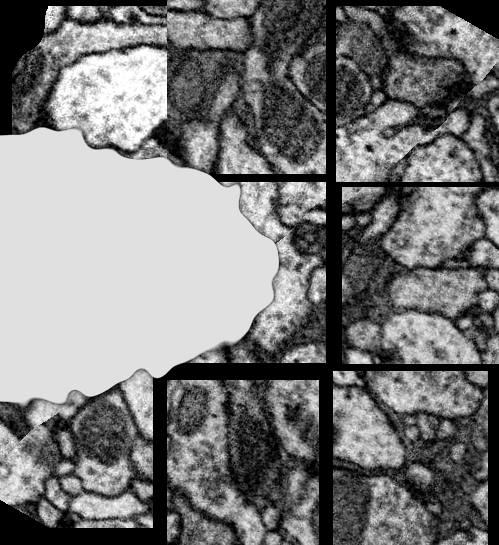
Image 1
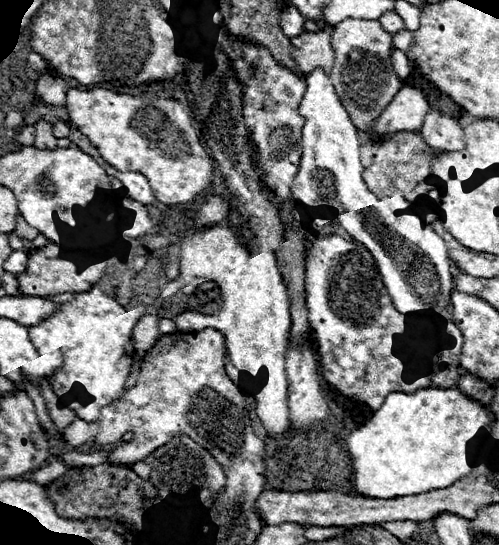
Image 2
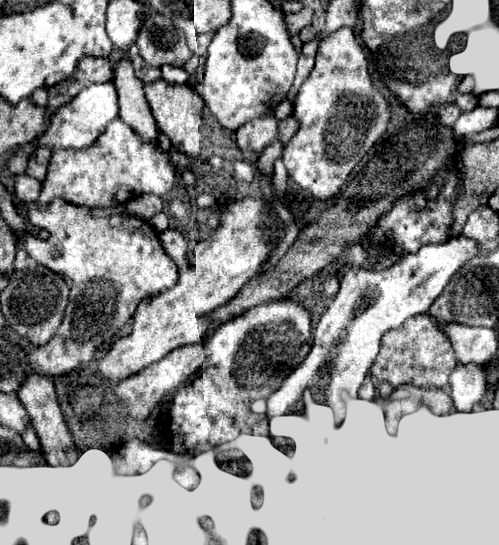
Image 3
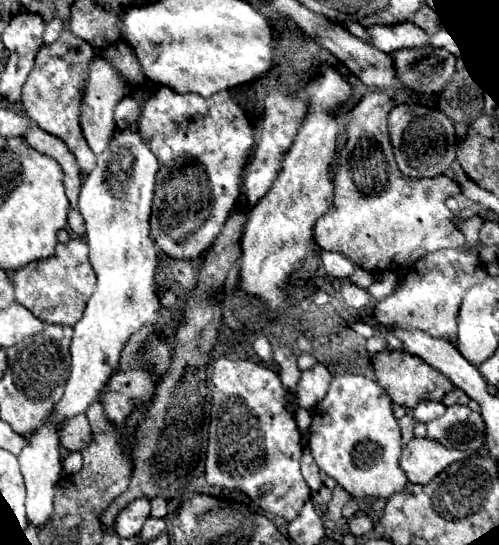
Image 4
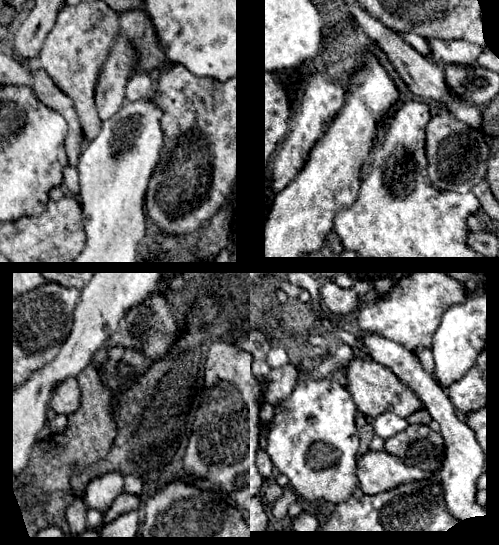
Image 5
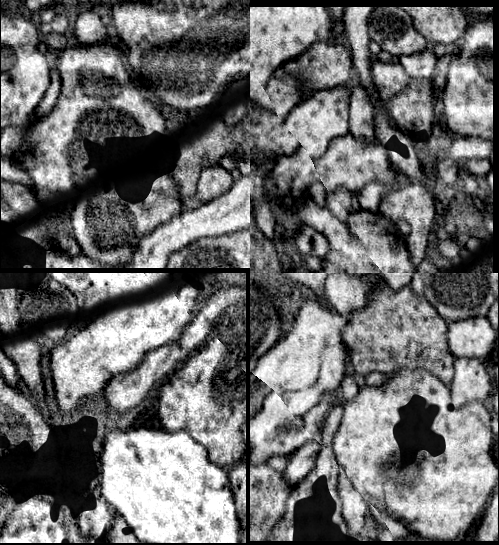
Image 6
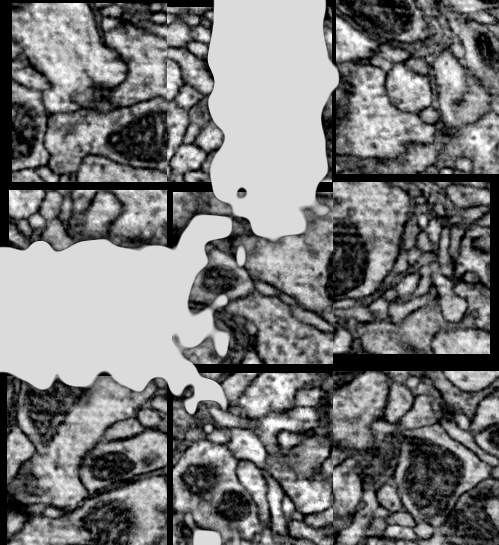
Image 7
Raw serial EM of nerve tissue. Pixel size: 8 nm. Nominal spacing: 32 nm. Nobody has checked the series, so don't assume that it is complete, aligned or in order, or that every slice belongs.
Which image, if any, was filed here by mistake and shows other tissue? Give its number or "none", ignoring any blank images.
7

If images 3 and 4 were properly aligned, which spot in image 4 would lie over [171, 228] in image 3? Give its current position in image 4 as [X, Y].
[348, 277]

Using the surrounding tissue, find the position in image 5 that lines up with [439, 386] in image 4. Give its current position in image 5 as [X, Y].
[405, 401]

